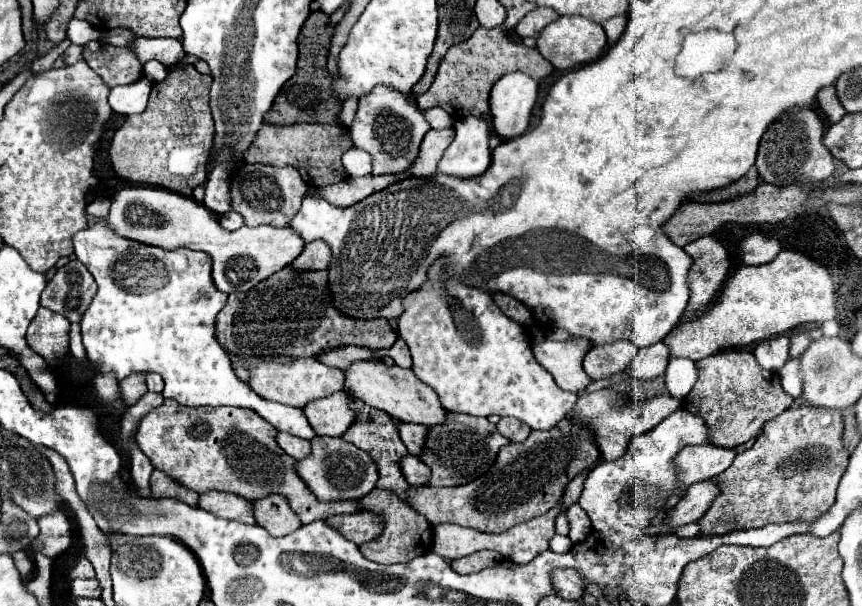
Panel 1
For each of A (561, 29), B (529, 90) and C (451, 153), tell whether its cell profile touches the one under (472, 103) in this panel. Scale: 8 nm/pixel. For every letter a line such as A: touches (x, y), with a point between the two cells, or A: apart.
A: touches (544, 58)
B: touches (501, 77)
C: touches (468, 116)

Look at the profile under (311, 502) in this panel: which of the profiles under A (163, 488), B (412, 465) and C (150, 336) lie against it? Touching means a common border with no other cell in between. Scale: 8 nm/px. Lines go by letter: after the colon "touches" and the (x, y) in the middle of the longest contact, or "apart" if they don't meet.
A: touches (176, 480)
B: apart
C: touches (226, 405)

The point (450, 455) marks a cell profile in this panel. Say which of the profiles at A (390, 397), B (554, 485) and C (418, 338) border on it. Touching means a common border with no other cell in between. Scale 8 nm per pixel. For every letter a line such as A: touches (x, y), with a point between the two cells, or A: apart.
A: touches (440, 424)
B: touches (474, 478)
C: touches (468, 414)

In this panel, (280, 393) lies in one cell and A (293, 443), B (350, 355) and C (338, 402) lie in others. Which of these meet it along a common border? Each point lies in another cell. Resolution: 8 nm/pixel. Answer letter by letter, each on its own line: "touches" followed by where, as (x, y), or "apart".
A: apart
B: touches (329, 365)
C: touches (322, 398)

